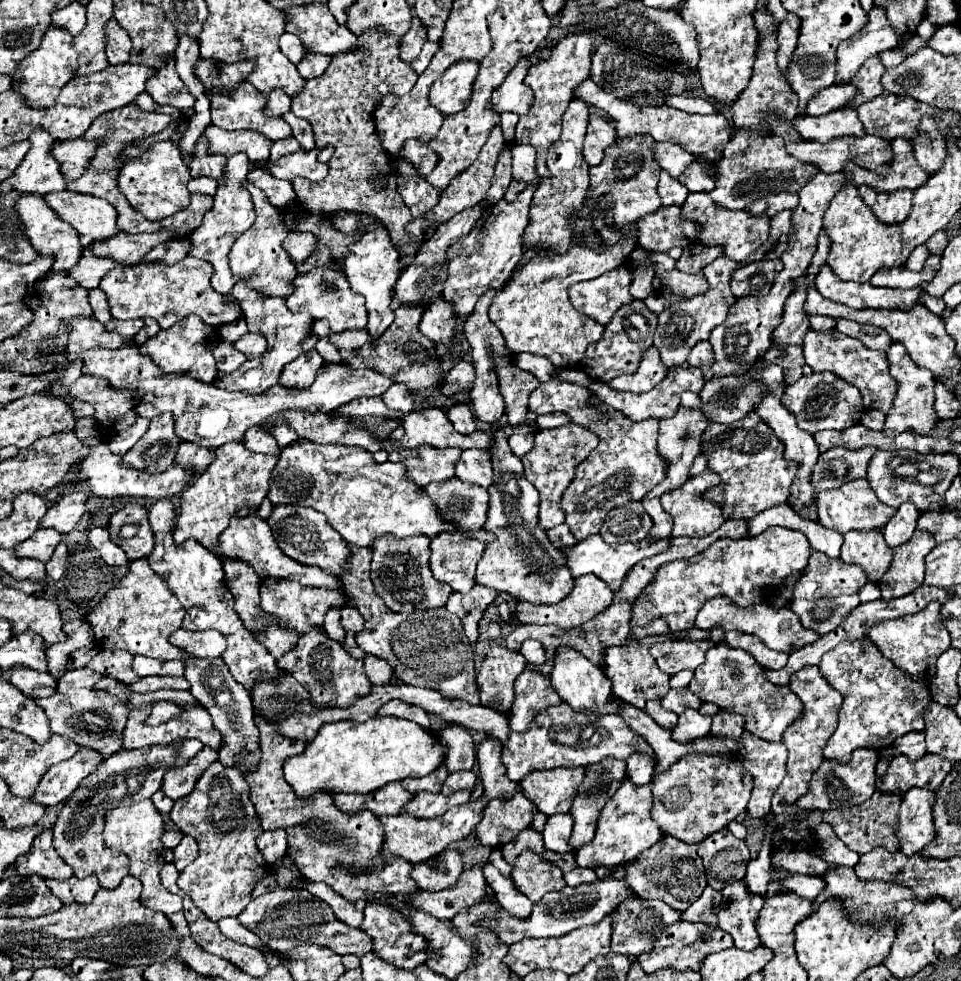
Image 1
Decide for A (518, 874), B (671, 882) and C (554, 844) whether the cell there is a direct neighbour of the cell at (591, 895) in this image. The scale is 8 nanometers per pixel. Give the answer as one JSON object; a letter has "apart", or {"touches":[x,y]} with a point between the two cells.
{"A":{"touches":[548,892]},"B":{"touches":[629,883]},"C":"apart"}

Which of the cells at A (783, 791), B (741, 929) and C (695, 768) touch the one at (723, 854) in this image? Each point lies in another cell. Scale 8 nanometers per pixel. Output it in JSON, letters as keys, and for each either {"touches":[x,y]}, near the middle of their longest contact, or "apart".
{"A":"apart","B":{"touches":[731,882]},"C":{"touches":[711,834]}}

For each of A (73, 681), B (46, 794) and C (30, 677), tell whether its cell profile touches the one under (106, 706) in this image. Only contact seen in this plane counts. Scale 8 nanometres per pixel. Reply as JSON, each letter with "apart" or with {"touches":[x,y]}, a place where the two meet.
{"A":{"touches":[74,690]},"B":{"touches":[93,750]},"C":{"touches":[44,697]}}

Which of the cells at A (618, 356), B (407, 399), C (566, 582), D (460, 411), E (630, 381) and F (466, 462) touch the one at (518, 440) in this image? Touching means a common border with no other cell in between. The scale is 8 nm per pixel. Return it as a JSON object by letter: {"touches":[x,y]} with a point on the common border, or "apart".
{"A":"apart","B":"apart","C":{"touches":[511,450]},"D":"apart","E":"apart","F":"apart"}

